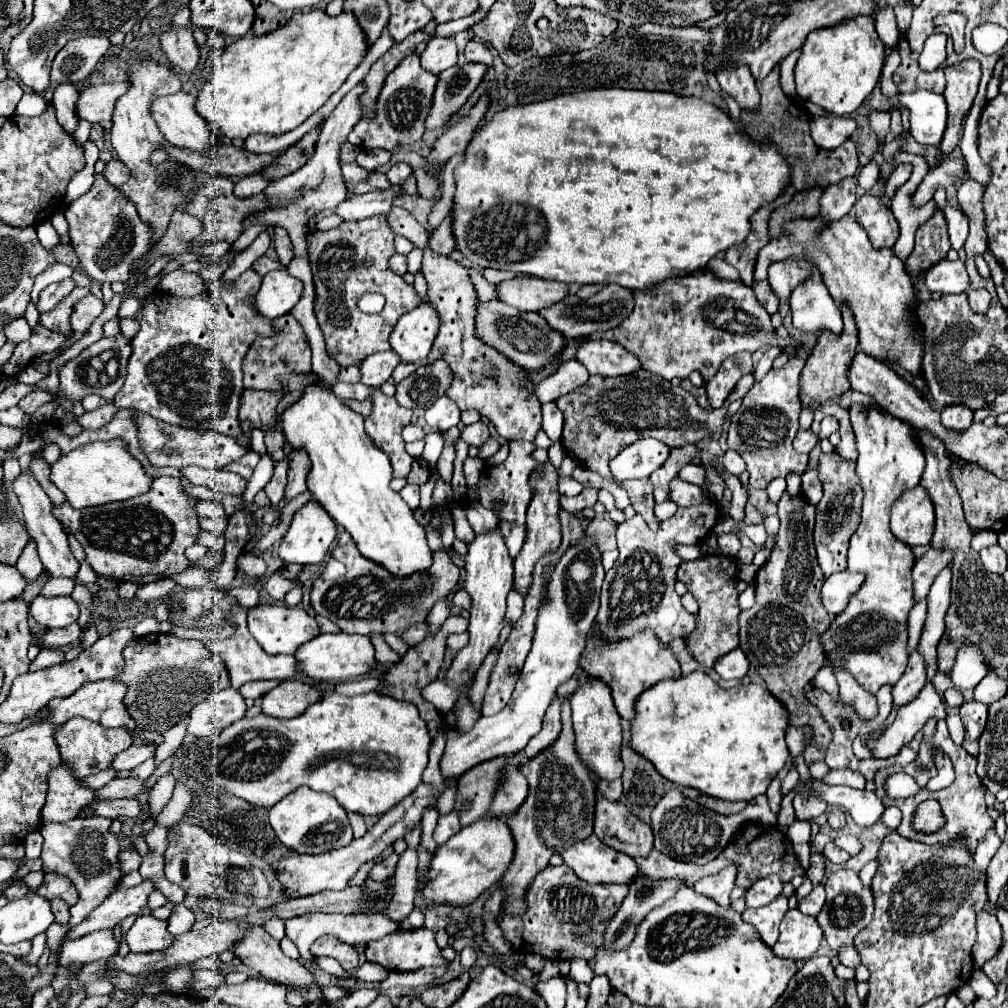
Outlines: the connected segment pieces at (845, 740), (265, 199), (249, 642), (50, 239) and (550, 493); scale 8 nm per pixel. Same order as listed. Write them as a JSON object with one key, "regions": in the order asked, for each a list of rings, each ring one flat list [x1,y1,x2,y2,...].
{"regions":[[[884,685,884,689,880,689,876,693,876,699,878,699,878,715,874,719,860,719,858,713,854,711,854,707,850,703,844,703,842,699,832,699,828,691,824,689,812,689,806,693,806,699,820,711,820,715,824,717,824,721,830,725,832,729,832,741,826,749,826,757,824,757,824,763,830,767,830,769,854,769,854,771,860,771,868,781,872,781,876,777,876,773,880,771,878,767,878,759,856,759,854,753,852,753,852,741,856,737,862,737,862,735,872,735,874,731,880,729,880,725,884,723,884,719,888,717,890,709,892,709,892,687,890,685]],[[214,177,214,179,208,179,204,183,198,185,198,189,194,191,192,199,184,205,184,211,198,217,202,221,202,233,190,241,188,245,192,243,210,243,210,241,226,241,226,243,234,243,240,233,244,231,242,223,244,223,244,217,250,217,252,213,260,213,264,209,274,209,274,207,282,207,282,205,288,205,290,199,286,197,280,197,278,201,274,201,272,197,268,197,266,193,256,193,256,195,250,195,250,197,236,197,234,195,234,181,226,179,226,177]],[[246,583,240,585,240,587,234,587,228,591,230,597,236,599,236,605,240,607,240,615,236,617,234,615,234,623,224,623,220,627,210,627,210,629,184,629,184,627,172,627,170,633,174,637,180,637,180,639,196,639,196,641,202,641,206,645,206,649,212,651,212,655,216,655,218,659,224,661,226,669,228,669,228,677,230,677,230,683,234,689,238,689,240,685,244,685,246,681,256,681,256,679,294,679,298,677,298,671,296,671,296,659,292,655,268,655,264,653,264,649,254,641,254,637,248,633,246,629,246,609,258,605,260,602,260,595,256,593,254,587,248,587]],[[42,221,42,223,36,227,36,231,38,231,40,243,42,243,46,249,54,249,54,247,60,243,60,237,58,237,58,233,56,233,56,229,52,227,50,221]],[[544,463,544,469,538,473,538,477,532,477,532,487,534,487,534,497,528,505,528,515,526,515,526,525,528,525,528,535,524,541,522,551,516,555,514,559,514,589,526,597,528,589,532,585,532,571,534,565,538,563,538,559,542,559,546,553,552,553,558,549,560,545,560,521,558,521,558,511,560,511,560,503,558,503,558,487,556,487,556,469,552,467,552,463]]]}

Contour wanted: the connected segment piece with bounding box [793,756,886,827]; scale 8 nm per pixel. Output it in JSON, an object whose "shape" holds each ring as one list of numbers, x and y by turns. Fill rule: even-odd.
{"shape":[[803,756,796,758,793,764,801,779,796,788,797,793,804,793,804,791,818,793,828,805,848,811,860,827,872,827,874,823,880,821,886,807,884,807,884,801,874,791,852,789,852,787,844,787,844,785,840,785,840,787,824,785,822,781,810,777,810,771,808,771,808,765]]}

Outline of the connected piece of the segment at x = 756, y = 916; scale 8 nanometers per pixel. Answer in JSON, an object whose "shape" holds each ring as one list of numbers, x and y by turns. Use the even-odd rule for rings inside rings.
{"shape":[[780,895,768,907,746,909,742,913,742,919,758,931,760,939,768,947,774,947,774,943,778,941,778,925,780,925,786,911,788,911,788,899,784,895]]}

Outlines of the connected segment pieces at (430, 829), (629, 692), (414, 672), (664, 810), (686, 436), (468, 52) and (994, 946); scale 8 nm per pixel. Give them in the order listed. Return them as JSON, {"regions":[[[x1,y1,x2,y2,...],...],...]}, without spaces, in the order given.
{"regions":[[[434,801,434,805,426,809,424,819,422,819,422,845,424,845,430,853,434,853,436,847,438,847,438,845,432,841,432,833,434,833,438,815,440,815,440,813,438,813,438,805,436,805,436,801]],[[596,623,592,625,586,641,586,651,580,655,580,669,588,669,592,677,602,679,612,689,614,705,622,719,632,719,634,703,644,689,656,685,662,679,676,679,680,677,680,663,676,655,666,645,656,641,652,629,644,629,644,633,636,633,636,637,628,637,628,641,604,641,600,633,596,633]],[[450,615,450,617,444,621,440,633,432,637,427,637,422,643,410,647,410,649,402,655,402,659,400,659,396,665,392,665,392,667,382,675,384,687,380,687,378,691,380,691,382,695,392,697,392,699,414,703,414,705,418,707,418,711,420,711,420,717,426,721,428,733,430,733,432,739,444,729,444,715,442,715,432,703,428,703,428,701,422,697,422,689,424,689,430,681,434,681,434,679,438,677,438,671,440,671,440,667,442,667,446,651,446,638,448,635,452,635,452,633,464,633,466,629,468,629,468,619,466,619,466,617]],[[670,789,660,803,652,811,652,831,654,831,654,849,676,859,676,861,686,861,686,863,696,863,696,865,706,865,714,857,718,857,730,839,734,837,736,829,740,827,742,821,760,821,764,825,774,825,776,815,772,813,766,795,754,797,746,809,742,809,736,815,720,815,710,809,704,809,692,799,686,799,680,789]],[[638,369,636,373,622,377,604,377,592,375,580,389,574,393,562,395,556,405,564,413,564,433,562,443,570,455,576,455,578,461,586,467,610,477,608,461,616,457,622,449,632,445,638,439,652,437,662,443,668,441,700,441,706,437,718,439,722,433,722,423,726,409,732,401,742,399,752,385,756,383,754,373,746,373,734,387,732,395,720,409,702,411,696,399,682,387,672,387,670,381]],[[470,41,466,45,464,57,466,57,468,63,482,63,486,67,492,65,492,53,490,53,490,49,484,43,478,43,478,41]],[[988,911,978,913,978,941,972,947,972,959,976,967,990,961,1002,945,1002,929,996,917]]]}

